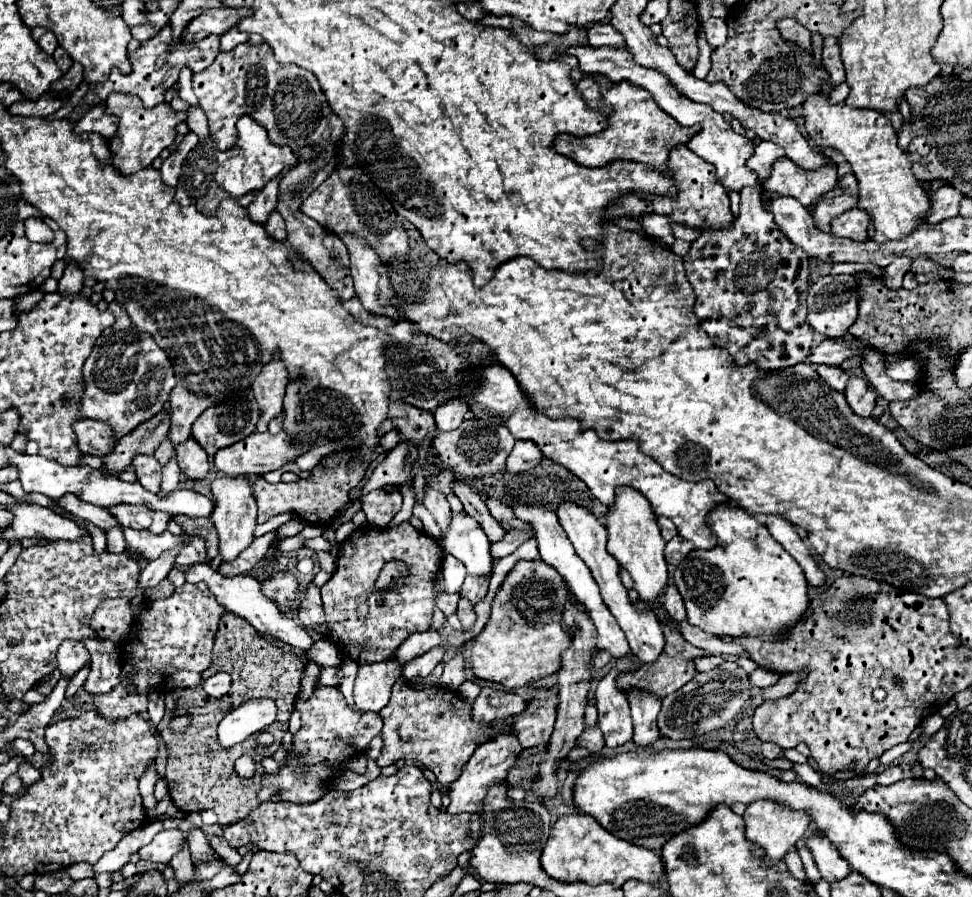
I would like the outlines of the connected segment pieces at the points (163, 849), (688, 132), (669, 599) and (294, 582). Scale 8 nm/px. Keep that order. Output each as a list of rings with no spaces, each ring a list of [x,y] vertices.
[[[161,830],[151,840],[151,844],[147,844],[145,848],[139,850],[139,856],[141,856],[141,860],[167,864],[173,858],[173,854],[177,854],[177,850],[181,848],[181,840],[183,840],[181,830]]]
[[[619,82],[603,94],[603,100],[609,106],[613,106],[613,114],[609,116],[609,126],[603,132],[585,136],[585,138],[561,134],[553,144],[553,148],[559,154],[579,162],[581,166],[591,166],[591,168],[601,168],[615,160],[629,160],[629,162],[643,162],[649,166],[661,166],[667,162],[673,146],[687,144],[691,136],[699,132],[699,128],[695,126],[683,128],[677,120],[667,116],[667,112],[663,112],[655,104],[653,96],[645,88],[639,88],[637,84]]]
[[[675,584],[667,586],[667,592],[665,592],[665,596],[663,596],[663,604],[665,604],[665,610],[667,610],[675,620],[685,620],[683,598],[679,596],[679,590],[675,588]]]
[[[277,572],[261,584],[261,590],[265,596],[269,596],[277,604],[285,606],[285,604],[297,600],[299,580],[293,576],[293,572]]]

